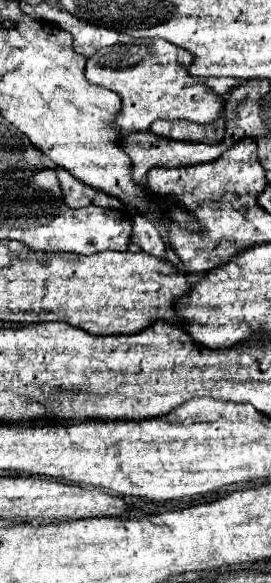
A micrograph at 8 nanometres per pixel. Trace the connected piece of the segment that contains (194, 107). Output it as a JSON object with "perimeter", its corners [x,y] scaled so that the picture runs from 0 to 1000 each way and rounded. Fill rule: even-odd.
{"perimeter":[[[517,67],[428,74],[369,84],[317,105],[317,136],[435,160],[450,184],[421,204],[443,228],[546,225],[576,204],[686,204],[716,211],[775,211],[812,201],[819,177],[760,146],[694,129],[708,98],[686,84],[657,84],[598,67]]]}

